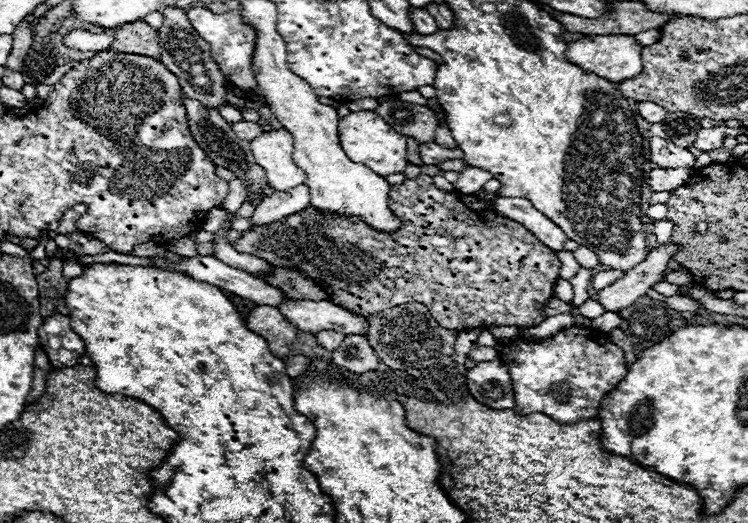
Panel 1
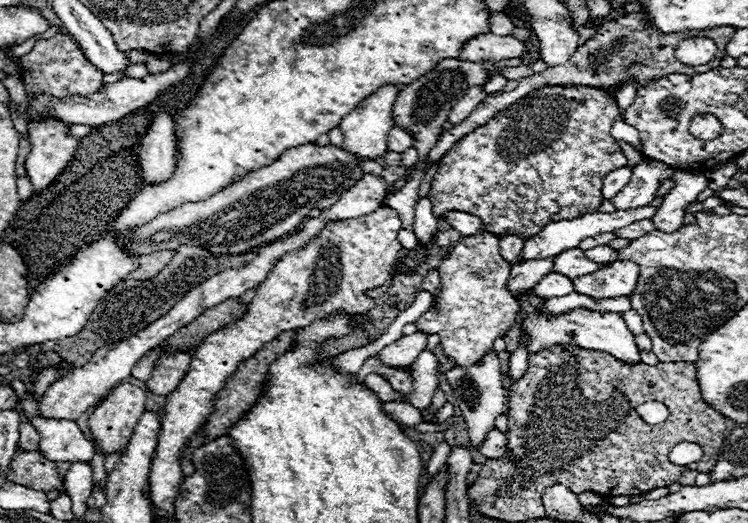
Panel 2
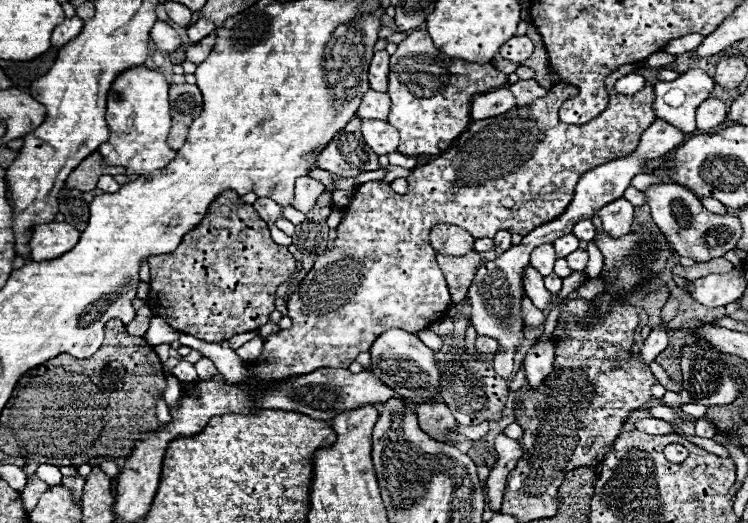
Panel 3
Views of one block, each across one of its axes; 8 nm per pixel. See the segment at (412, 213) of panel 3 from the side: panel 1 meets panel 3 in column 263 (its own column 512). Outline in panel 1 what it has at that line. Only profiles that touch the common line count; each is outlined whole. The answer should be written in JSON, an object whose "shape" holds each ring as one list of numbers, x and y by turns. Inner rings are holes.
{"shape":[[576,326,566,328,556,336,540,342,518,340,518,350,502,350,500,360,510,370,514,382,514,400,516,400,514,412,522,416,530,412,542,412,560,424,576,424,580,420,596,418,598,404,610,390,616,388,616,384,626,376,628,370,624,362,624,352,616,344,612,344,604,334]]}

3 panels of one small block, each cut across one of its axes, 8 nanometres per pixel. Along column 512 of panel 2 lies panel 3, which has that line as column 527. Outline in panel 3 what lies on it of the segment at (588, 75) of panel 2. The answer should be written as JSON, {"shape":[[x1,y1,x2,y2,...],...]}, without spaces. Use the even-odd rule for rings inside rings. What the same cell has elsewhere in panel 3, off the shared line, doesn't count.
{"shape":[[518,80,516,84,510,84,510,90,512,90,518,106,530,104,530,102,534,102,536,98,540,98,540,96,544,96,548,92,536,80]]}

